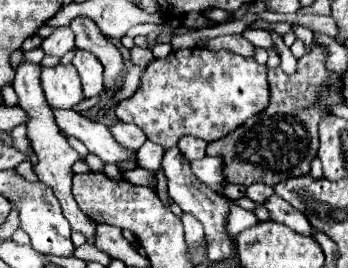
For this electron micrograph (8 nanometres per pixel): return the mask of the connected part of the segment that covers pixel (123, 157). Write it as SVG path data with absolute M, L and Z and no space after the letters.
M54 110L54 116L60 130L70 136L76 136L88 148L88 152L96 154L102 162L118 166L136 158L136 152L120 148L120 144L112 138L108 126L92 122L74 110Z

